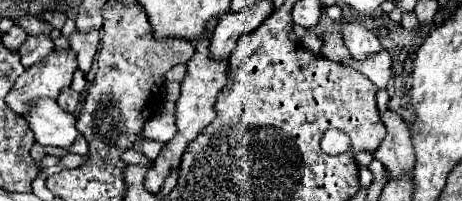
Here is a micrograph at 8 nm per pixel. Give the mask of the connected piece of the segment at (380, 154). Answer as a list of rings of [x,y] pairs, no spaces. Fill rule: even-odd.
[[[391,110],[381,114],[381,122],[387,128],[387,136],[383,138],[379,150],[375,152],[375,158],[381,164],[385,164],[385,168],[393,174],[393,178],[397,178],[399,174],[413,170],[415,166],[411,132],[407,130],[407,124],[403,124],[401,116]]]

